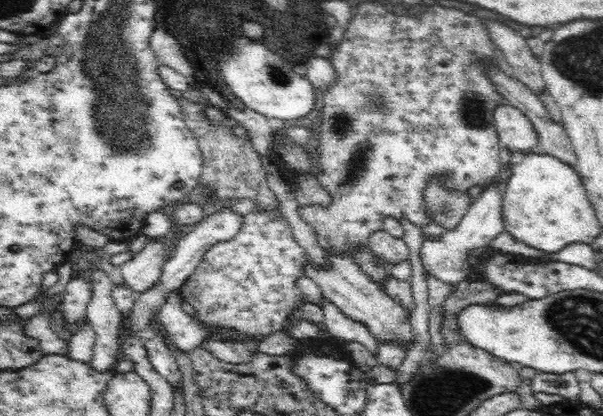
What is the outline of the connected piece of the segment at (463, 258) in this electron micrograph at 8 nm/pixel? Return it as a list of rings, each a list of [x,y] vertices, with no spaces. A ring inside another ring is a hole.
[[[495,180],[492,181],[492,185],[488,184],[478,198],[473,200],[472,206],[468,208],[468,212],[456,224],[454,230],[444,230],[441,235],[434,237],[433,241],[424,239],[422,248],[420,248],[420,259],[424,264],[426,276],[431,274],[442,280],[444,284],[450,284],[450,286],[468,278],[468,274],[472,270],[467,260],[470,251],[489,246],[498,234],[504,232],[501,216],[501,190],[498,186],[500,183],[496,185]]]

